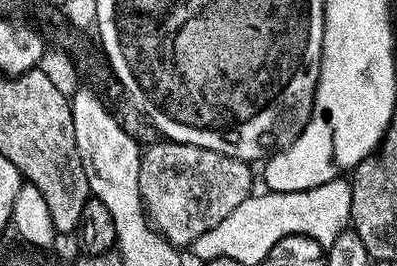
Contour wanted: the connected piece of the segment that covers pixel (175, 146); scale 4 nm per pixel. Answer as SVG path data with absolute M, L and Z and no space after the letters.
M163 139L142 152L139 189L148 220L165 240L179 249L217 229L232 211L252 196L253 175L248 162L235 161L209 148Z

